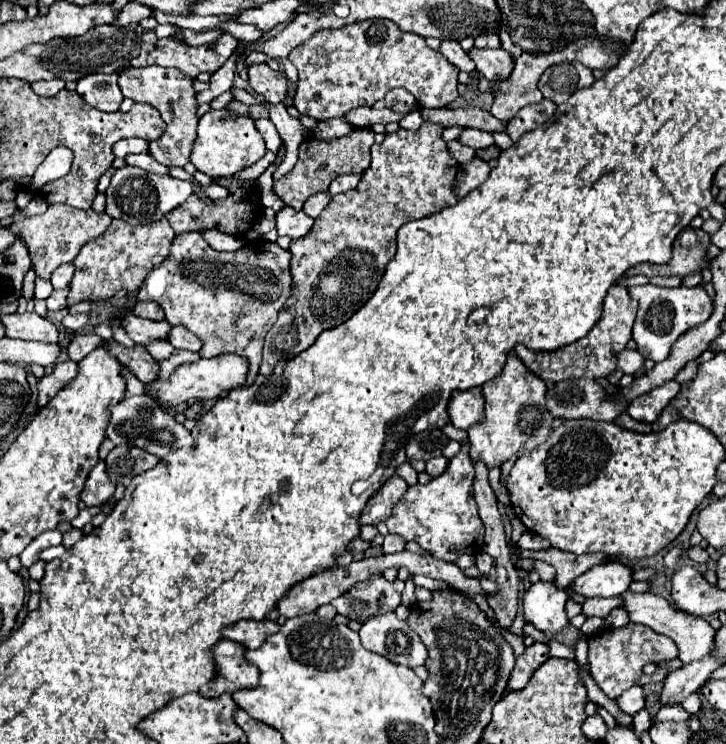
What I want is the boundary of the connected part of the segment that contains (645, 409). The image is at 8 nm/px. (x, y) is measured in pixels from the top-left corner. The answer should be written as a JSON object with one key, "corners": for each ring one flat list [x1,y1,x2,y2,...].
{"corners":[[668,381,662,387,656,387,654,391,638,397,636,401,632,401,632,405,626,409,628,415,636,421,644,421,644,423,654,423,660,413,664,411,664,407,676,397,676,393,680,391,680,383,678,381]]}

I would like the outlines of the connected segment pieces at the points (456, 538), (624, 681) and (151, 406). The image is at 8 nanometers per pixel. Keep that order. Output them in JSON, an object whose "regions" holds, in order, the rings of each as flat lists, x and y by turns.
{"regions":[[[462,443,462,451,450,459,448,469,440,477,432,479,428,485,408,487,408,493,386,521,388,531,400,535,404,541,416,541,424,553,448,563,456,563,466,545,472,545,472,553,476,553,476,547,484,545,484,523,478,515,472,483,474,463,468,455,468,443]],[[628,623,620,629,608,629,588,639,588,661,592,665,592,677,600,685,600,689,612,697,618,699,622,691,636,685,638,677,642,675,642,667,648,663,660,663,666,659,676,659,676,643,672,639,666,639,666,635,660,635,644,625]],[[148,393,136,395,136,397,126,397,122,399,118,405,110,407,110,421,106,427,106,437,114,443,114,445,132,445,132,447,140,447,156,457,164,457,170,451,176,451,180,447,192,447,192,435,190,431,184,429,184,425,180,425,168,411,164,411,156,399,152,399]]]}

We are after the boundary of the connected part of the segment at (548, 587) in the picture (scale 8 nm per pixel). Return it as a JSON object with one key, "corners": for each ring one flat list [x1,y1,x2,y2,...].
{"corners":[[538,581,524,593,522,609,526,621,530,621,536,629,544,633,560,633,564,627,570,627,570,619,564,609,566,601,566,591,556,589,554,583]]}

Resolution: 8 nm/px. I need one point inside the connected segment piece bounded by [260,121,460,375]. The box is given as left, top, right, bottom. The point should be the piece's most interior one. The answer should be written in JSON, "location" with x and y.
{"location":[335,268]}

